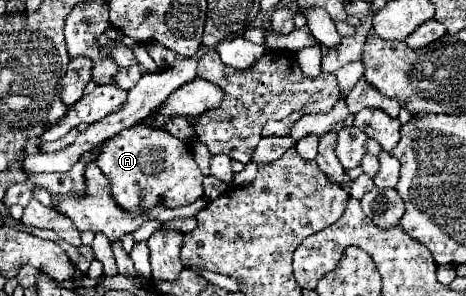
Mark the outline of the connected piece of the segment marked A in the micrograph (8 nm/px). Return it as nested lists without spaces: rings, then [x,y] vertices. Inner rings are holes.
[[[143,122],[103,142],[97,166],[109,176],[117,204],[129,208],[129,212],[141,212],[141,208],[153,208],[153,204],[177,208],[203,196],[203,174],[189,146],[173,138],[167,130],[155,130]]]

